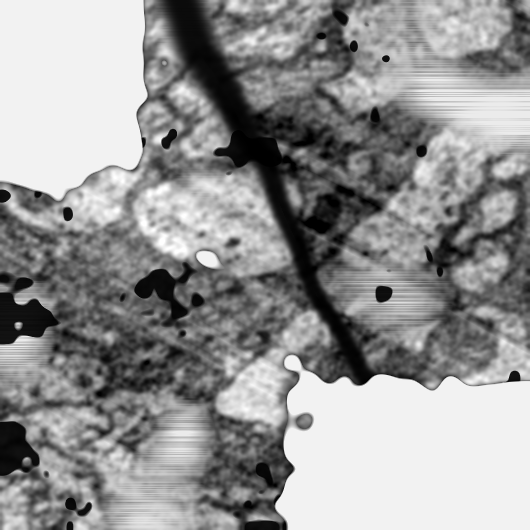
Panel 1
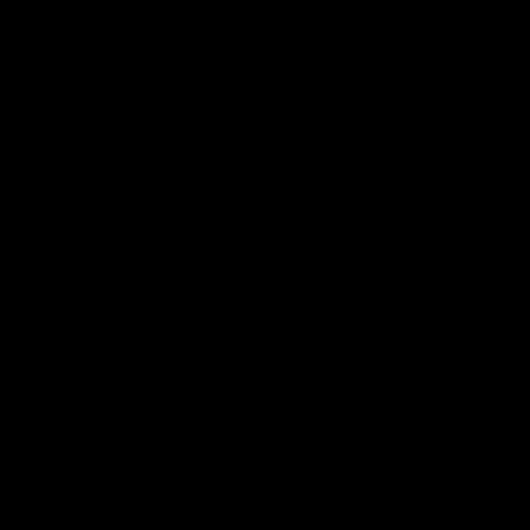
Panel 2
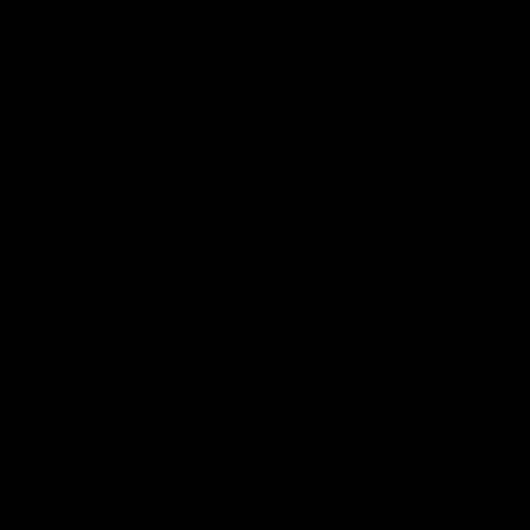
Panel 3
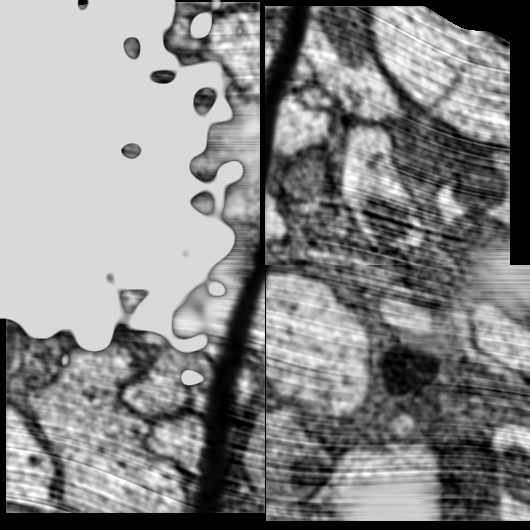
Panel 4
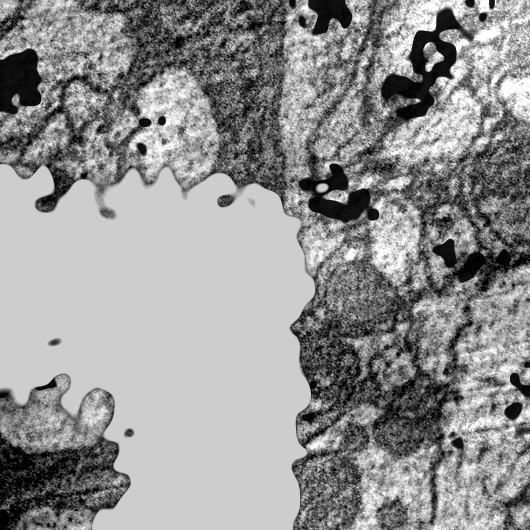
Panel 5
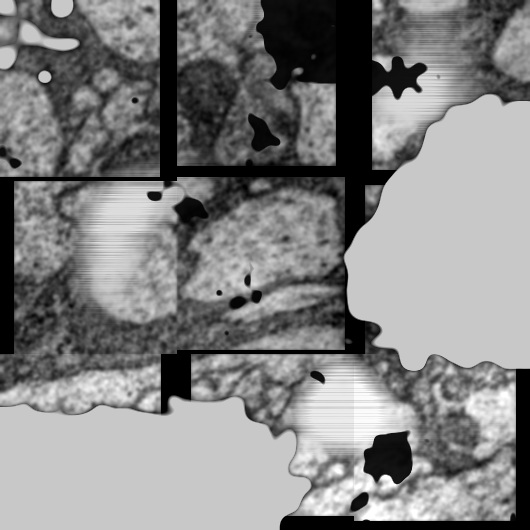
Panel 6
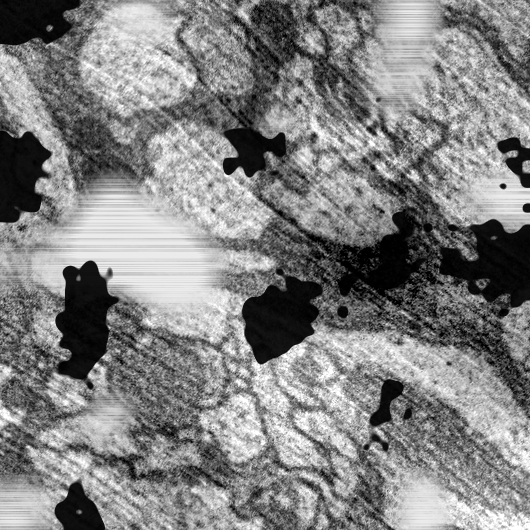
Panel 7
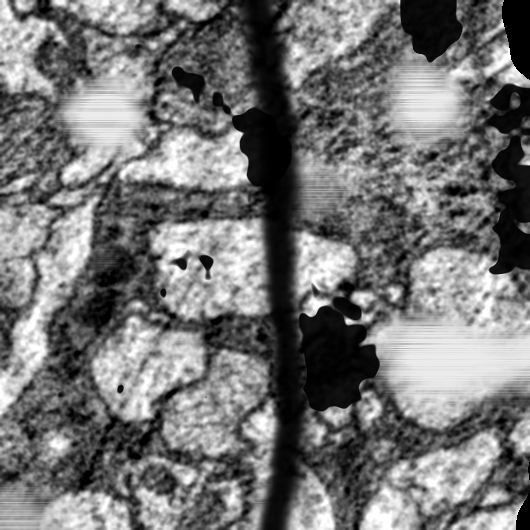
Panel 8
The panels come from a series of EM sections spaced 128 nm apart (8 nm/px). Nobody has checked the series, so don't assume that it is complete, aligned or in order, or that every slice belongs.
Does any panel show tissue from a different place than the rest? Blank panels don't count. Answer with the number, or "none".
none

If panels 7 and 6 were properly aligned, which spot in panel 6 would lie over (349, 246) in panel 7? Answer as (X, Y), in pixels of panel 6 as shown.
(145, 315)

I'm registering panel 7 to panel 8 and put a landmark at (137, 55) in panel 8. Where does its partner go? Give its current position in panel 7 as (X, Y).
(87, 397)

